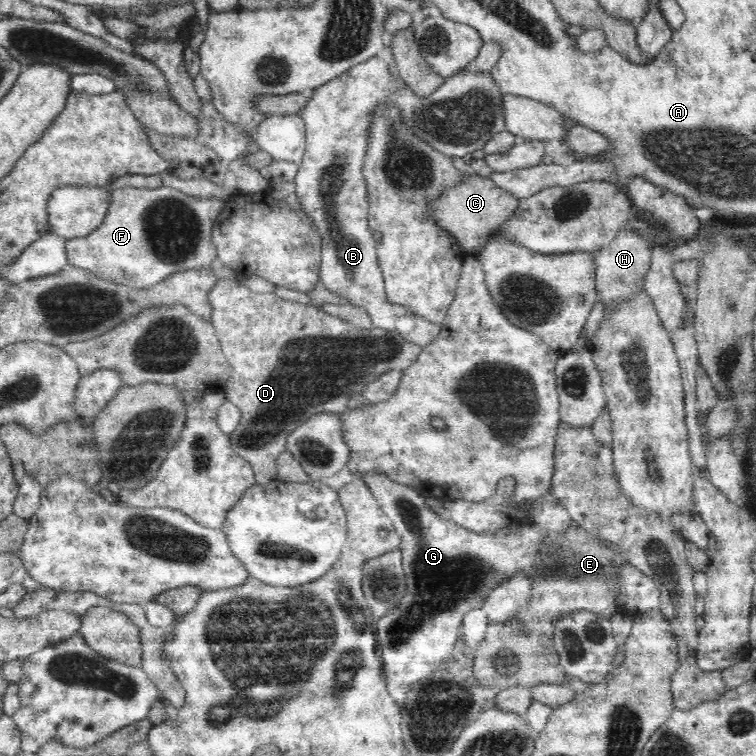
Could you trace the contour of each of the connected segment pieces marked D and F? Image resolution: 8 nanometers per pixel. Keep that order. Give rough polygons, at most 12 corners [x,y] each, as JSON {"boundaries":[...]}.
{"boundaries":[[[218,279],[211,323],[258,484],[299,424],[423,349]],[[113,190],[72,266],[143,289],[218,257],[222,199]]]}

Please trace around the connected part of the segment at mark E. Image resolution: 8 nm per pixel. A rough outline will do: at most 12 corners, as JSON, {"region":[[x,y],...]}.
{"region":[[574,520],[544,549],[568,568],[531,579],[513,622],[490,622],[476,681],[582,693],[553,640],[566,613],[610,621],[627,560]]}

